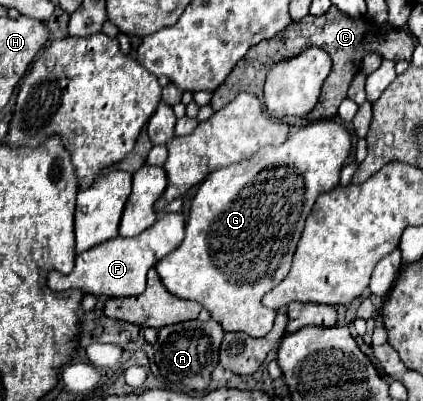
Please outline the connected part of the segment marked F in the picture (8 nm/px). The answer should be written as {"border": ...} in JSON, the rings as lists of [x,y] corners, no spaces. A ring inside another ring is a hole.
{"border":[[[165,213],[159,215],[157,221],[145,229],[141,235],[133,239],[115,237],[107,243],[99,243],[91,247],[89,251],[77,255],[75,267],[69,275],[63,275],[59,271],[49,271],[47,285],[51,291],[69,291],[79,289],[87,295],[95,297],[131,297],[139,295],[145,289],[145,275],[147,271],[167,253],[171,253],[185,235],[185,219],[181,213]]]}

